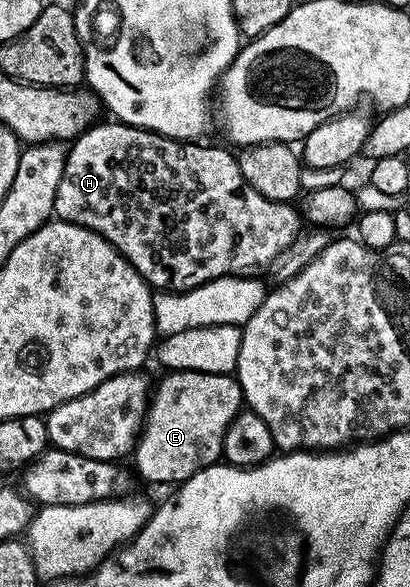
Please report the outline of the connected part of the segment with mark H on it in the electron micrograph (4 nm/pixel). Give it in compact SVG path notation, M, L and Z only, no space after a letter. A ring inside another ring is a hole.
M97 122L71 140L67 148L66 165L62 169L62 181L58 181L58 193L54 197L54 215L57 220L82 225L98 233L106 241L110 241L110 245L114 245L114 249L118 249L118 253L122 253L122 257L126 257L126 261L134 265L136 272L147 281L149 287L161 291L184 292L224 276L256 277L261 274L259 271L266 270L299 237L300 223L302 224L301 212L299 210L296 212L292 203L279 203L262 197L262 193L258 193L258 189L251 187L246 177L242 177L240 160L235 154L231 155L227 151L229 150L227 146L203 147L203 142L200 141L168 139L164 135L157 135L154 131L144 131L141 127L132 127L128 123L111 122L100 124Z

